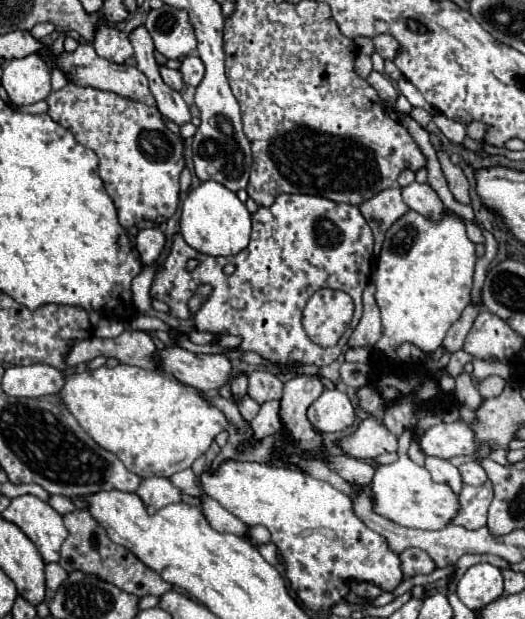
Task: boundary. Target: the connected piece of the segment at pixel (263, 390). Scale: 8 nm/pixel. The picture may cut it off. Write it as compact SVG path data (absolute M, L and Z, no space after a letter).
M253 371L249 375L249 391L247 391L257 403L265 403L271 399L281 399L283 395L283 383L269 371Z

